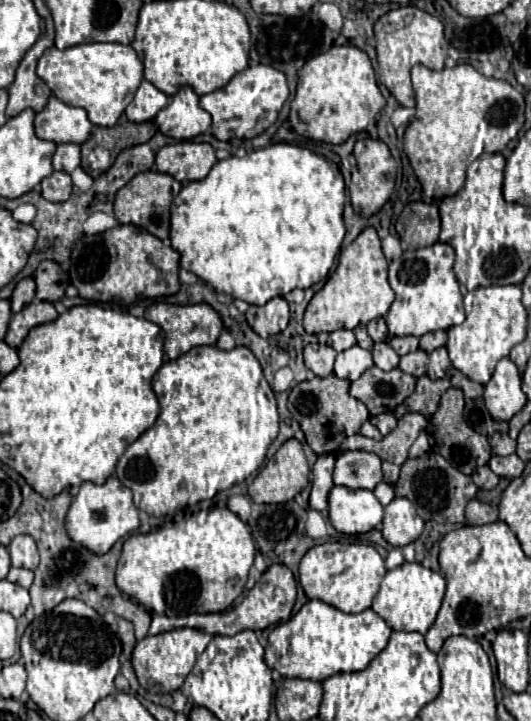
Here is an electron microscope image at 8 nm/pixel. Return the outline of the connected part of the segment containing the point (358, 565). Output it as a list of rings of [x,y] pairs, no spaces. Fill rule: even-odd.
[[[325,542],[313,546],[299,564],[299,584],[309,600],[321,600],[345,614],[357,614],[371,606],[379,590],[379,580],[387,572],[383,558],[371,544]]]

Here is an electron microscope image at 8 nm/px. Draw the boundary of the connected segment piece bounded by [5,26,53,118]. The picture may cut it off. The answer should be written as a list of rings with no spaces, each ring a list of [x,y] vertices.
[[[45,26],[45,34],[37,40],[37,44],[21,60],[21,64],[17,68],[15,82],[9,88],[9,104],[5,110],[7,118],[17,116],[25,108],[39,112],[45,106],[47,98],[51,96],[51,90],[35,74],[37,60],[43,54],[43,50],[47,50],[49,46],[53,46],[53,26]]]

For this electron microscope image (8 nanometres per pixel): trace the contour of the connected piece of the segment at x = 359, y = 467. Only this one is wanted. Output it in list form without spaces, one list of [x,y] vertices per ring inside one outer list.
[[[347,452],[337,456],[333,482],[345,488],[373,490],[381,482],[381,460],[369,452]]]

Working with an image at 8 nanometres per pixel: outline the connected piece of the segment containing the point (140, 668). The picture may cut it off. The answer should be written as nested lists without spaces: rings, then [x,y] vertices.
[[[177,628],[157,636],[145,636],[141,642],[135,644],[131,660],[141,688],[145,688],[149,694],[169,694],[179,690],[183,686],[185,676],[191,672],[197,656],[207,648],[209,642],[209,634],[191,628]]]

